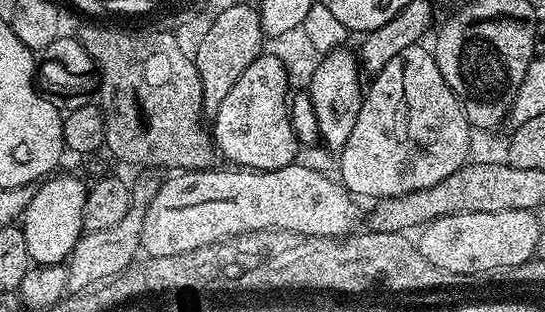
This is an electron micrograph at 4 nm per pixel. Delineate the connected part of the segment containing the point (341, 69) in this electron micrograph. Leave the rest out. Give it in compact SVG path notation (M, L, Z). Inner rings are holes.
M340 47L327 53L309 78L309 92L313 111L317 115L319 136L322 144L324 146L327 144L329 148L335 149L334 151L341 151L349 135L353 135L353 123L357 123L357 115L361 111L365 92L364 82L359 82L361 62L358 56L352 50L350 53L348 49Z

